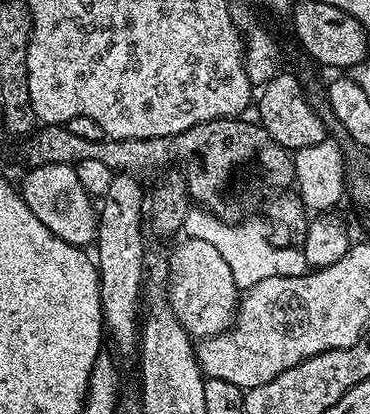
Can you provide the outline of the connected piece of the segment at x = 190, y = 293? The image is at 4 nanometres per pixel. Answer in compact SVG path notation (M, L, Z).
M184 237L183 243L169 257L169 281L167 284L167 302L173 316L185 328L185 332L195 340L206 340L214 334L224 334L235 320L235 311L241 297L241 289L234 283L233 275L225 259L207 240Z

